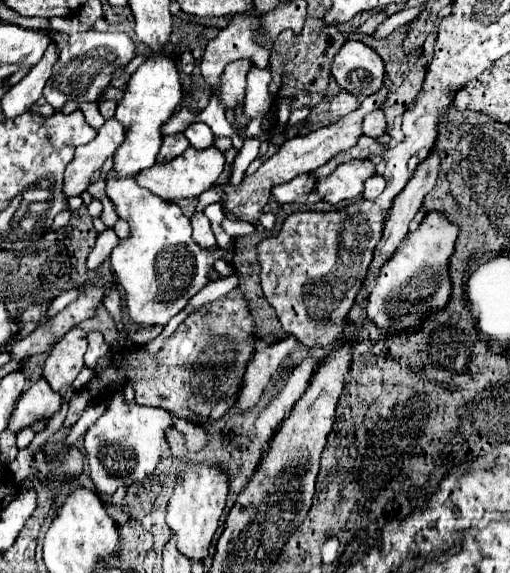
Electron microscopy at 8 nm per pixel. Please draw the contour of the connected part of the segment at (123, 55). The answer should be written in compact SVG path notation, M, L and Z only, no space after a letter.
M94 29L72 33L68 43L60 49L60 57L52 69L52 77L44 87L46 103L50 103L56 111L60 111L68 101L76 103L98 101L102 89L112 79L112 71L118 65L128 65L132 57L134 57L134 43L126 33L118 31L98 33Z

